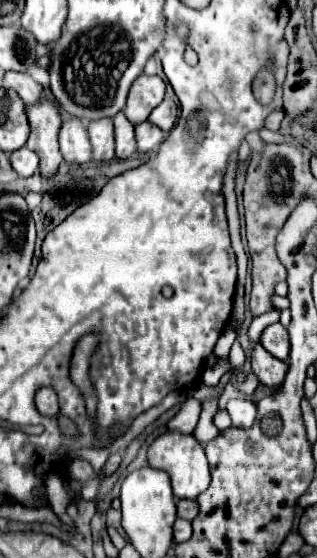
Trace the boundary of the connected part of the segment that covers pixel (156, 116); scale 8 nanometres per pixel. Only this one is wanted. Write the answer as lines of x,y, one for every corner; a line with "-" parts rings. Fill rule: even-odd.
164,98
150,114
150,122
156,124
158,128
162,128
164,132
170,132
174,128
174,122
176,122
176,116
178,116
178,104
172,100
172,98

